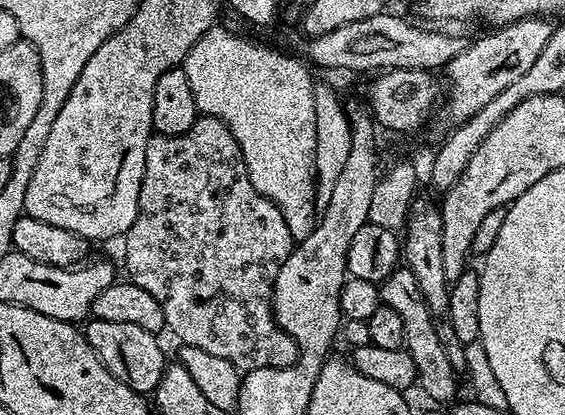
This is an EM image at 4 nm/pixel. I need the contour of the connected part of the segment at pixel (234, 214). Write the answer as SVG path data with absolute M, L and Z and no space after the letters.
M201 115L195 121L195 125L187 133L182 135L159 135L152 134L147 141L147 153L145 154L145 164L143 165L143 185L139 185L139 209L135 213L135 221L131 225L131 229L126 231L123 236L125 242L125 267L129 270L127 275L128 282L139 285L139 289L147 289L147 293L151 293L151 297L155 297L155 301L159 301L159 309L163 309L163 317L165 318L165 326L171 332L174 331L182 340L180 341L186 347L194 347L195 349L204 349L207 353L211 353L215 357L223 357L227 361L231 361L231 365L235 365L238 371L244 373L254 371L255 369L279 369L280 367L289 367L297 361L297 346L295 341L277 326L277 318L273 315L273 282L279 273L279 269L283 265L283 261L287 261L289 254L293 252L295 240L291 237L291 229L287 229L287 221L283 219L283 213L275 206L270 199L263 197L256 189L255 185L251 185L251 177L245 168L243 161L243 153L239 149L239 141L231 133L231 129L223 120L216 119L213 115Z

